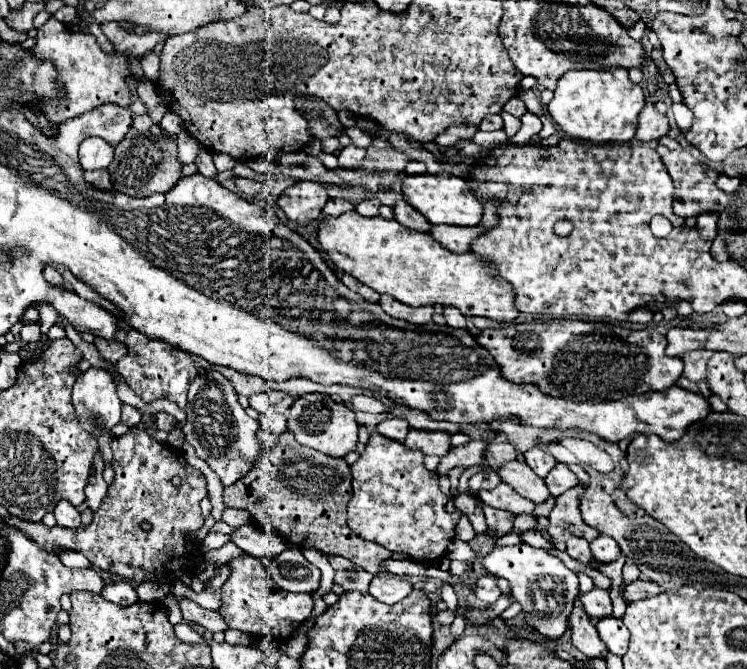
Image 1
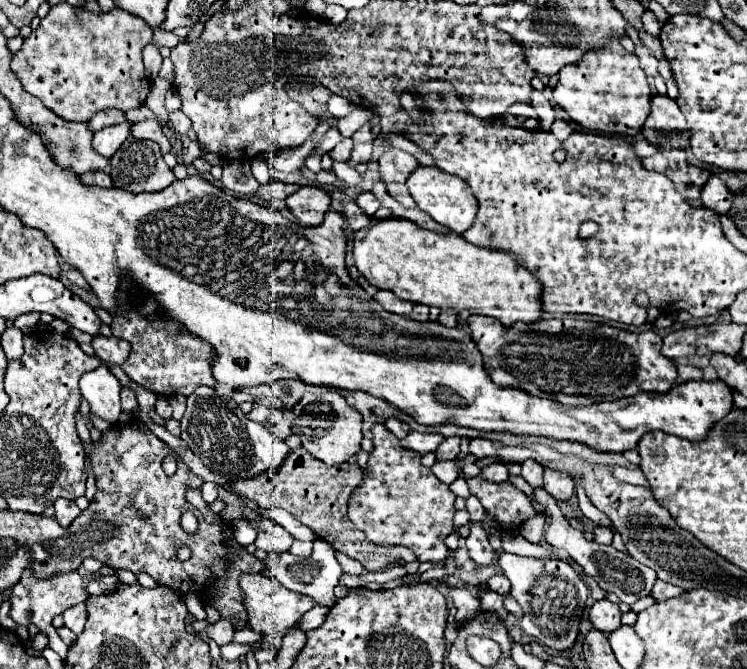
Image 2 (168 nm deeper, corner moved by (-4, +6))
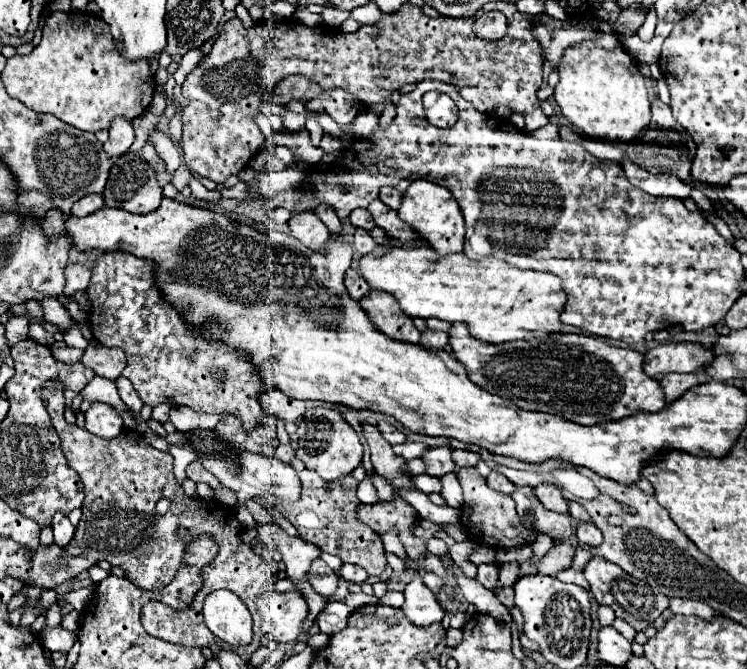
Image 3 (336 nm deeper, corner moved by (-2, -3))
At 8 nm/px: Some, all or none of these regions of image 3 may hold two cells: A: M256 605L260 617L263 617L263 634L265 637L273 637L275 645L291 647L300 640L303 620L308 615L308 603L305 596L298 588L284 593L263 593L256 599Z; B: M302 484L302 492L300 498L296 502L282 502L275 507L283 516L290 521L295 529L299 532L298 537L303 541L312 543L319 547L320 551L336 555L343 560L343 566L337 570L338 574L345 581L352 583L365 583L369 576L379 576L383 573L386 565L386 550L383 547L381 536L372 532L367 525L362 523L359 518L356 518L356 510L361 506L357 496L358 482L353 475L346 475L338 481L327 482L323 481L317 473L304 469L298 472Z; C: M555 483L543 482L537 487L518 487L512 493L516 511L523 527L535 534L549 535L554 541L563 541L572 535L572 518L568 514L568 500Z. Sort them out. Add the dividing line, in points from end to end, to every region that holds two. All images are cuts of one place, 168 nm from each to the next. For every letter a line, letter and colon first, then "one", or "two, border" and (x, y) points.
A: one
B: two, border (343, 564), (345, 562), (358, 564), (369, 575)
C: two, border (534, 488), (533, 492), (536, 498), (546, 508), (567, 514)

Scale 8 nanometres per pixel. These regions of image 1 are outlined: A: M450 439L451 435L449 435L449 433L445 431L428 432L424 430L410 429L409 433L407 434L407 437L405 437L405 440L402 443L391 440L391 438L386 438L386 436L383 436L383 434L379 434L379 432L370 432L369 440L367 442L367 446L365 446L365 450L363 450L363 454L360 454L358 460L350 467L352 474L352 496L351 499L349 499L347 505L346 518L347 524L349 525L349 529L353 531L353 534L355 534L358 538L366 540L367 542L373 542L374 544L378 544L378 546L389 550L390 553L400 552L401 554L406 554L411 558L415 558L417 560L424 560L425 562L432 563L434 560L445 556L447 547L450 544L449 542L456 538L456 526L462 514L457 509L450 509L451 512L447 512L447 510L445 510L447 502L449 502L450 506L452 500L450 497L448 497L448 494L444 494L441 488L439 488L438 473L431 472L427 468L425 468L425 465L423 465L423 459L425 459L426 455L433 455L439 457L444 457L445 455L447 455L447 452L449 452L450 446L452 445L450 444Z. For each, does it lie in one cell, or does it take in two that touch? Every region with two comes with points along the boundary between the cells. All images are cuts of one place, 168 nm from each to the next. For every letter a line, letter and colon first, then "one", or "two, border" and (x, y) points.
A: two, border (401, 443), (411, 449), (417, 449), (425, 455)

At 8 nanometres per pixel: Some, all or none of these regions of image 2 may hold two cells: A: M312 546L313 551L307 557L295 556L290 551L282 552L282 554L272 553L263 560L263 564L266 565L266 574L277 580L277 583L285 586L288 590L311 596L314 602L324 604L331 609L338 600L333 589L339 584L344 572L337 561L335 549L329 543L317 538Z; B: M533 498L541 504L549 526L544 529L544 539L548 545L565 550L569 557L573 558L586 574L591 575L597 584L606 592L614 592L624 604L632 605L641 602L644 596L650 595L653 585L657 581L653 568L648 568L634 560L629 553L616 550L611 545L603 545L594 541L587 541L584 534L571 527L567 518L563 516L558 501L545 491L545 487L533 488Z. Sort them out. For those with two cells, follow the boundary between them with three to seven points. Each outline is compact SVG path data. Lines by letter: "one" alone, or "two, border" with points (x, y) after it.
A: one
B: one

